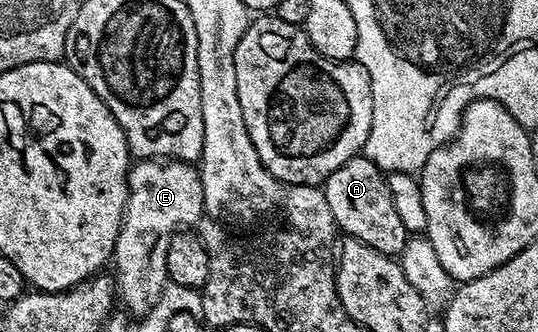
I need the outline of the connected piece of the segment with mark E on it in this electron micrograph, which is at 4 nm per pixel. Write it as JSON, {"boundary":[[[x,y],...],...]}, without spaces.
{"boundary":[[[137,160],[132,163],[129,172],[129,195],[125,201],[123,220],[119,228],[119,236],[115,240],[111,259],[111,266],[117,269],[117,274],[115,273],[116,297],[119,299],[120,305],[122,302],[130,310],[130,312],[128,311],[130,315],[144,316],[148,314],[153,309],[153,305],[161,299],[161,293],[165,291],[169,282],[167,248],[173,234],[182,228],[196,227],[202,221],[204,214],[203,184],[196,165],[176,160]]]}

